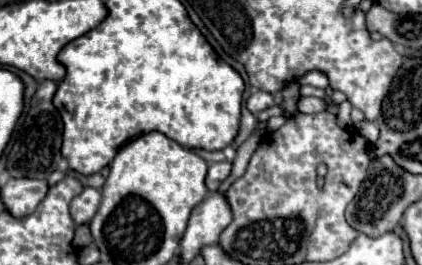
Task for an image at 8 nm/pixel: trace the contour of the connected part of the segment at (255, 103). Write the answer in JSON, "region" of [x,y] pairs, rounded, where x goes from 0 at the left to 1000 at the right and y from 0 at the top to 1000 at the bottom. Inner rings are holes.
{"region":[[[604,343],[604,351],[585,374],[585,411],[590,411],[600,434],[609,434],[614,419],[623,419],[623,411],[633,411],[633,404],[642,404],[642,396],[652,396],[652,374],[647,374],[647,358],[637,358],[637,351],[628,351],[628,343]]]}

